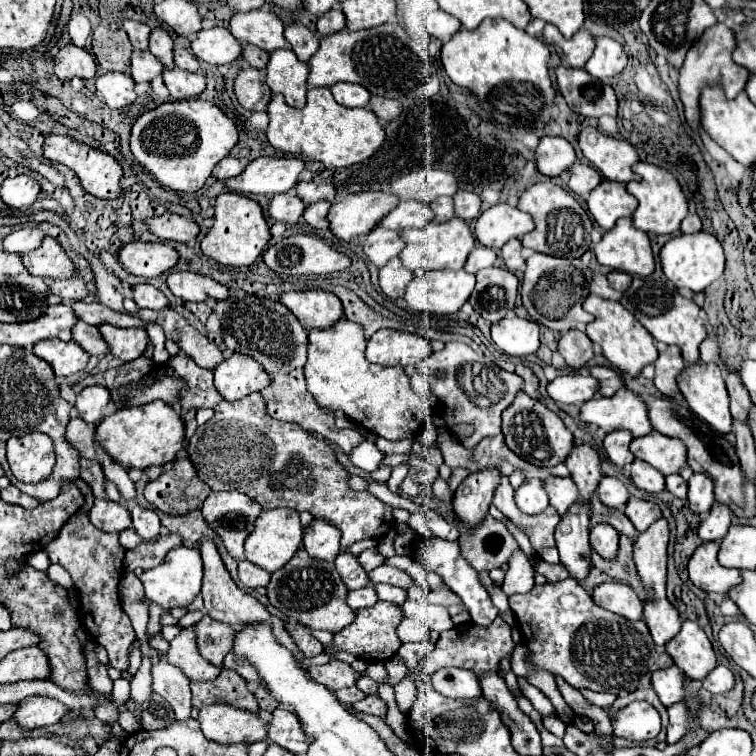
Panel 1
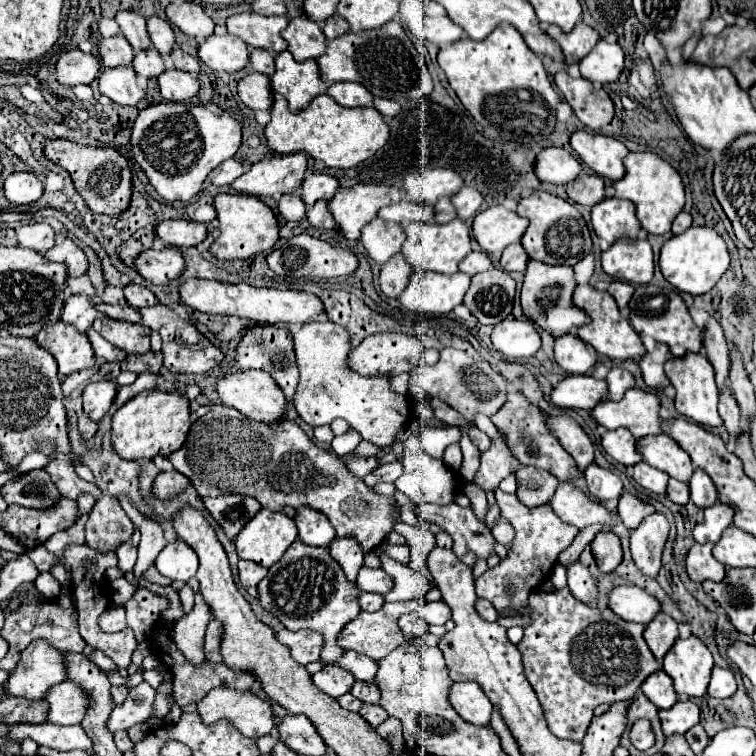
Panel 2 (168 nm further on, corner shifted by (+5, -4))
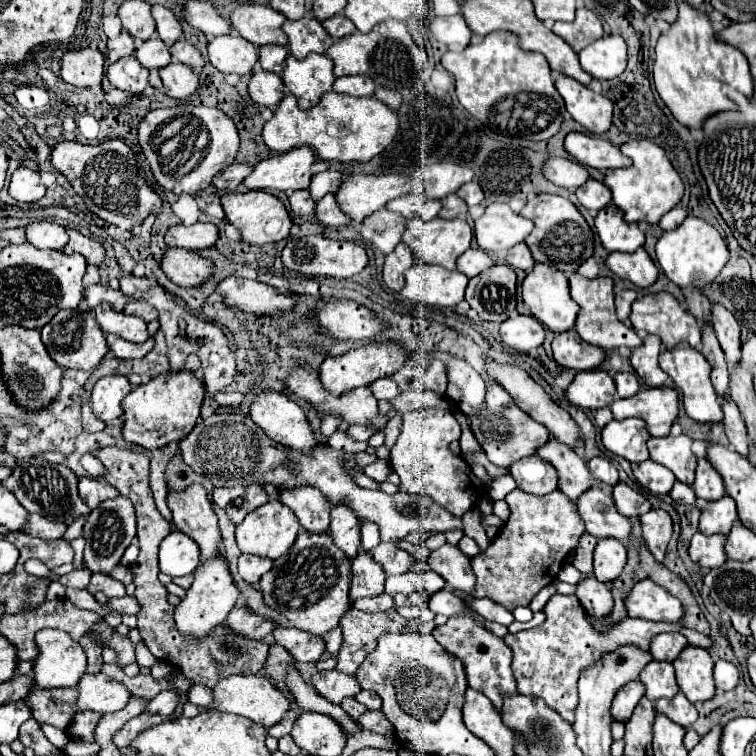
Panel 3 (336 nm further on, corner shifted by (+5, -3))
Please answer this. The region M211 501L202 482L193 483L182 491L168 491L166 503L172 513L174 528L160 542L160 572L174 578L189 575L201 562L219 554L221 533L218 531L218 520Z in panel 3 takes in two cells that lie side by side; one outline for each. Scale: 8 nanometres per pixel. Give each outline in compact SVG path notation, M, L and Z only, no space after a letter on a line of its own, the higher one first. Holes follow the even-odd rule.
M193 483L182 491L169 490L166 503L173 517L173 526L178 531L194 539L198 544L201 554L201 562L207 561L219 554L221 533L218 531L218 520L212 508L212 499L208 497L204 483Z
M173 528L159 546L160 572L170 577L189 575L201 563L201 554L194 539Z

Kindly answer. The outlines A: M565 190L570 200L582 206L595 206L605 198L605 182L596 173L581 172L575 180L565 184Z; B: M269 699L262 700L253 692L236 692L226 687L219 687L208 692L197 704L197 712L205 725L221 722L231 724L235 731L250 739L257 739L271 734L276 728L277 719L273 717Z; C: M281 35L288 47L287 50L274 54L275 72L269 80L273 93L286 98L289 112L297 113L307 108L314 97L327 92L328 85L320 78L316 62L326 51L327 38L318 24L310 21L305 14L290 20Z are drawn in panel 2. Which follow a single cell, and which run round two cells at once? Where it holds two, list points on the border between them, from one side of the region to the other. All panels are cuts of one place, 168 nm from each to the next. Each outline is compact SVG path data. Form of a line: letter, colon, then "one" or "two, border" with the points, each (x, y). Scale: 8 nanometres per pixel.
A: one
B: one
C: two, border (287, 48), (297, 61), (304, 61), (310, 58), (315, 59)

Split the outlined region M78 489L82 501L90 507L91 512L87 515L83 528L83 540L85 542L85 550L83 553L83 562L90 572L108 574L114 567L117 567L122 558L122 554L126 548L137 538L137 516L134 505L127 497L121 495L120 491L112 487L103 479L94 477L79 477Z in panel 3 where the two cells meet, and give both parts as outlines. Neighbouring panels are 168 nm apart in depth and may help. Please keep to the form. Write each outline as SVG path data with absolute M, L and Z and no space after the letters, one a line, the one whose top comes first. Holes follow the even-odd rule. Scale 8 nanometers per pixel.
M79 477L78 489L82 501L88 505L91 510L95 509L106 500L115 499L121 494L118 489L112 487L103 479L94 477Z
M122 496L106 500L87 515L83 528L85 550L83 562L90 572L108 574L117 567L126 548L137 538L137 516L134 505Z

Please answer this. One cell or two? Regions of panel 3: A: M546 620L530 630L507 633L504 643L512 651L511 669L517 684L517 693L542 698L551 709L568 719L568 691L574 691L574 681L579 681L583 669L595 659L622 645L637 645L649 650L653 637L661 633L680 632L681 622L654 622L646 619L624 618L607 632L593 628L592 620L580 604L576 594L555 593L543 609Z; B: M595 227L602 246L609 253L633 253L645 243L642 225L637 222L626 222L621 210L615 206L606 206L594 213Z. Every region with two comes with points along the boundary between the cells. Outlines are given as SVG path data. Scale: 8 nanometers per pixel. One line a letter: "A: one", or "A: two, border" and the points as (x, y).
A: one
B: one

